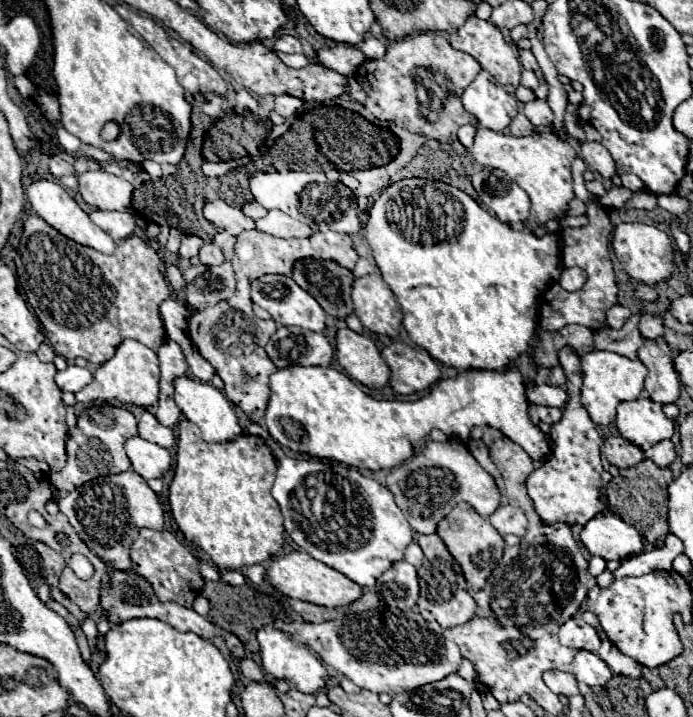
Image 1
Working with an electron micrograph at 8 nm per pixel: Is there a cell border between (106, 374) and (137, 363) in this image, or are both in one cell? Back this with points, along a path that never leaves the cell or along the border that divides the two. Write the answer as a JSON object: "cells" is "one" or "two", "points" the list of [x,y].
{"cells":"one","points":[[122,374]]}

